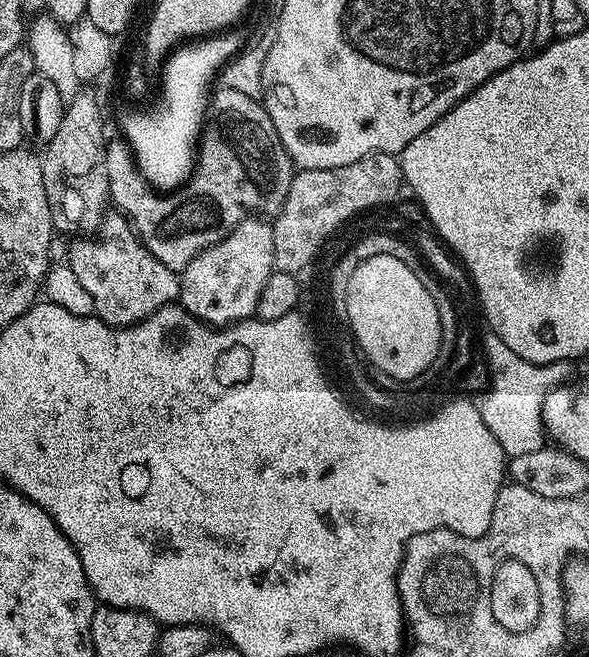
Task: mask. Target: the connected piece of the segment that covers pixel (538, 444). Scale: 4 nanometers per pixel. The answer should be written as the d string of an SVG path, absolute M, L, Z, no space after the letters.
M483 333L484 350L482 356L487 361L490 379L483 393L484 401L478 404L480 421L490 426L490 434L498 438L505 457L511 458L518 454L531 454L533 450L545 447L546 433L541 412L544 409L544 399L553 388L559 388L565 383L569 365L535 364L505 347L495 333Z

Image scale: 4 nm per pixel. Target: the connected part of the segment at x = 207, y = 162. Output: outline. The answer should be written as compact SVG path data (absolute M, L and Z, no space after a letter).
M225 86L217 87L211 94L211 104L208 106L207 119L198 143L195 167L189 179L176 191L163 193L149 185L139 172L124 140L109 139L104 149L111 203L121 216L128 219L144 248L150 250L150 254L154 254L154 258L158 258L162 266L173 270L184 269L195 256L202 254L202 250L222 242L249 214L259 214L264 218L277 216L286 202L286 194L290 194L290 182L294 175L292 159L282 146L278 130L274 130L274 122L263 103Z

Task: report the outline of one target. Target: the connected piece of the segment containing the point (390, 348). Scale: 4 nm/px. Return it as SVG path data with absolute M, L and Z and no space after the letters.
M390 256L366 258L366 262L350 274L344 294L348 298L355 343L361 353L364 351L368 355L369 365L379 363L393 374L417 376L425 369L431 369L434 358L438 358L438 306L420 279L413 265Z

